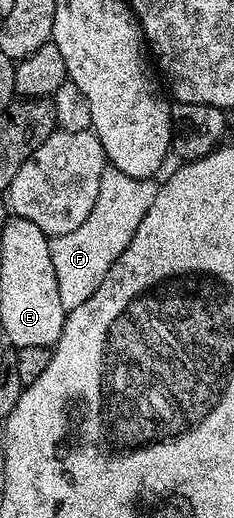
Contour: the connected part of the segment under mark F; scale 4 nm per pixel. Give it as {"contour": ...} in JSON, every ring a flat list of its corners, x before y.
{"contour":[[108,166,101,177,101,189,89,217,85,217,73,233,56,235,50,240,57,290,66,312,77,309,77,305,85,305,85,301,97,293,113,261,117,261,129,241,133,241,133,233,137,233,137,225,141,225,141,217,145,217,149,205,153,205,157,190,153,184,151,179,134,179,116,167]]}

